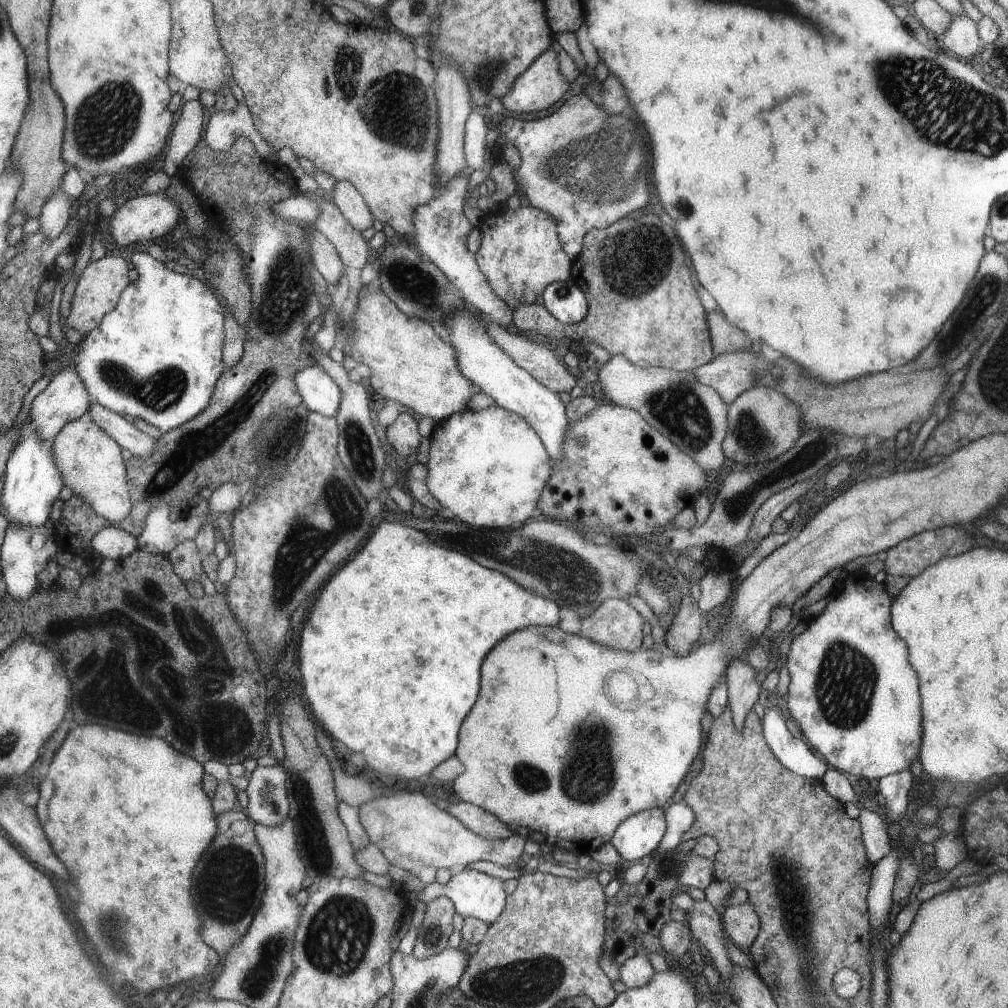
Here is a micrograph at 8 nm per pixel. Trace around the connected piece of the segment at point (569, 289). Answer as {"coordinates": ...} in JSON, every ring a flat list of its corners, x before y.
{"coordinates":[[556,281,543,292,545,309,563,325,579,323,590,310,590,301,576,281]]}

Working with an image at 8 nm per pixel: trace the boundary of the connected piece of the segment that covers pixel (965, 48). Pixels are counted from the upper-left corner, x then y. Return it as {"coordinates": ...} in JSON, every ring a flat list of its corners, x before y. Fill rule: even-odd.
{"coordinates":[[966,12,949,14,951,21,942,34,944,49,962,60,970,60,983,47,977,31,977,22]]}

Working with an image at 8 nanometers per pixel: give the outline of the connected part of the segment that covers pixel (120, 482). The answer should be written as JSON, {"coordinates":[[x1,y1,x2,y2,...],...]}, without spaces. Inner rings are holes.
{"coordinates":[[90,413,78,420,68,423,63,431,55,438,55,456,58,457,60,468,63,470,66,485,70,487,74,494,80,495,82,501,92,506,96,512,105,519,106,524,118,525,128,515,131,514,131,493,126,476,126,466,124,465,124,447,119,440,108,434,101,427]]}

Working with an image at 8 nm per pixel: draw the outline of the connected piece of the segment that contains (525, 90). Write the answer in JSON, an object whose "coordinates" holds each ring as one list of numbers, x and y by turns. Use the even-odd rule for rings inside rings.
{"coordinates":[[550,48,516,78,511,90,502,98,503,108,505,113,514,116,520,113,538,112,556,104,568,90,570,90,570,83,560,74,558,54]]}

